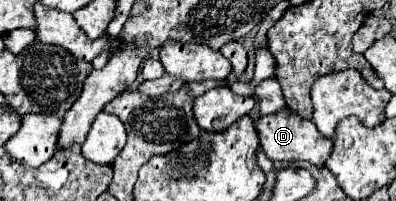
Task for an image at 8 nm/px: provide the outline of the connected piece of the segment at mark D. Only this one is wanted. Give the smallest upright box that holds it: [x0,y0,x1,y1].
[254,107,332,167]

